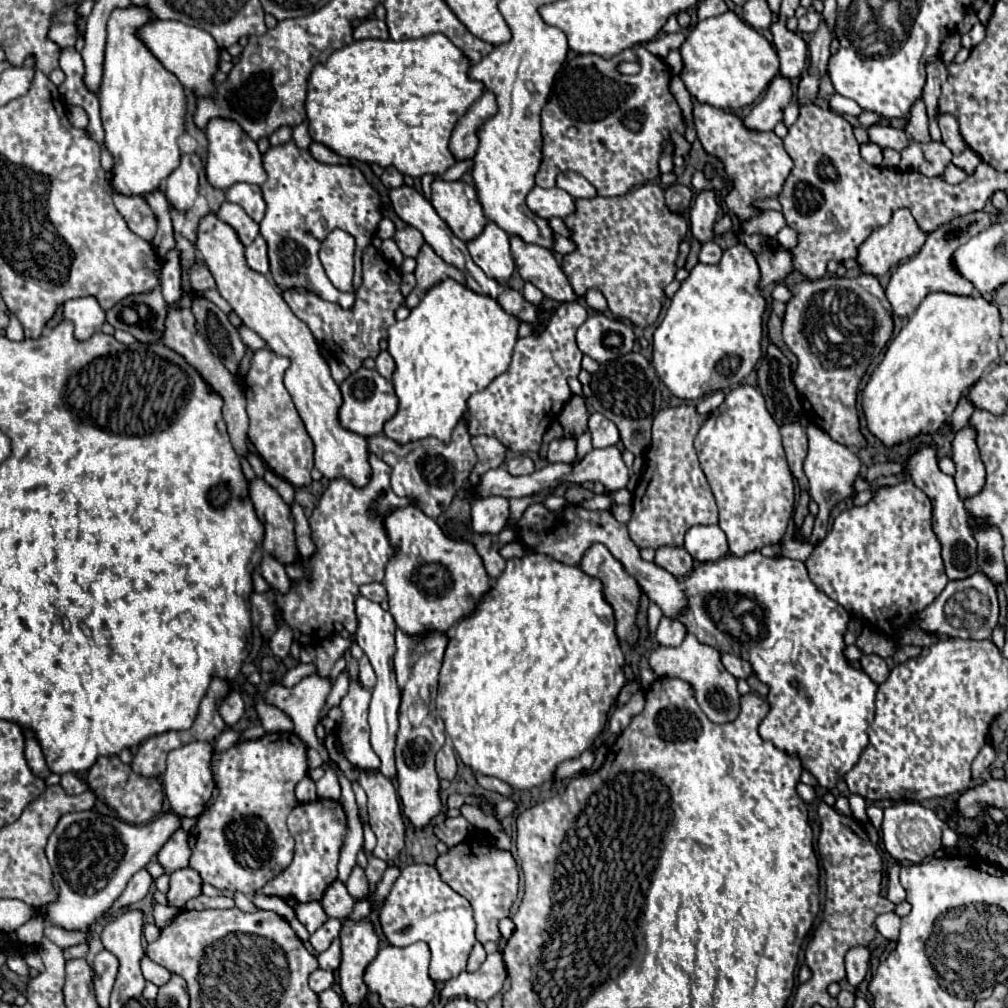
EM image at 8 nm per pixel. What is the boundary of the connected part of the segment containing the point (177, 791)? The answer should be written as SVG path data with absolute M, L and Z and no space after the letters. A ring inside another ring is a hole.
M194 741L168 753L168 769L162 775L162 785L164 785L164 793L170 801L172 811L178 813L180 817L200 815L204 809L204 803L210 799L210 793L214 787L212 769L210 769L212 753L214 753L214 747L208 741L206 743Z

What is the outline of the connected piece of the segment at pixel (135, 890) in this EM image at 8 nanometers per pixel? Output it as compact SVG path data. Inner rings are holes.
M146 869L138 871L138 873L130 879L128 887L124 889L124 893L122 893L122 895L114 901L114 905L104 913L104 917L116 915L120 909L132 907L134 903L138 903L140 899L144 899L146 893L148 893L148 889L150 889L150 883L152 883L152 877L148 875L148 871L146 871Z

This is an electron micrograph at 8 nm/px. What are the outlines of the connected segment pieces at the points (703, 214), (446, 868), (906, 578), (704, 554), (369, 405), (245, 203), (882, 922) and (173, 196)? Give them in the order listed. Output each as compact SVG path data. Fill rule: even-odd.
M702 191L696 195L690 207L690 231L698 243L714 239L714 223L718 217L718 203L712 191Z
M476 835L478 843L488 843L488 849L484 853L472 853L472 845L470 849L464 849L466 845L456 845L450 847L446 853L438 855L434 867L440 873L442 881L448 883L456 893L460 893L462 897L466 897L472 905L474 911L474 919L476 919L476 939L480 943L488 943L488 941L498 941L500 939L500 931L498 931L498 923L500 919L508 917L508 911L512 907L512 903L516 901L518 895L518 867L516 861L512 857L510 851L504 851L496 845L492 845L488 841L488 837L484 835Z
M912 481L880 487L874 497L862 505L842 511L828 535L814 547L806 559L806 569L812 583L830 599L840 603L850 615L870 623L892 623L890 635L896 635L896 623L908 621L916 611L924 611L946 587L946 571L942 567L942 543L932 529L932 503L924 491L918 491Z
M698 525L686 533L684 549L698 563L712 563L728 553L728 541L718 525Z
M360 367L356 373L352 373L342 385L342 407L338 411L340 425L348 431L354 431L364 437L378 435L382 431L382 423L390 421L390 415L398 409L398 397L394 395L394 387L390 387L390 381L386 381L376 369Z
M234 183L234 187L230 187L226 191L226 199L230 203L240 205L254 221L260 223L260 219L264 217L266 205L262 199L262 191L258 185L250 185L250 183Z
M884 913L876 919L876 929L882 933L884 939L888 941L896 941L898 937L898 929L900 929L900 919L896 913Z
M184 153L180 167L166 179L164 195L178 211L188 211L196 199L202 161L196 153Z

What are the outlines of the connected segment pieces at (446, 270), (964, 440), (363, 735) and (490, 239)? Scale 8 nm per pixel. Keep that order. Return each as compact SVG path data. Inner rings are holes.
M428 243L422 245L422 249L420 249L420 253L418 253L418 257L416 257L416 271L414 271L414 275L416 275L416 287L412 289L412 293L410 293L408 299L406 299L406 305L408 305L410 309L418 305L418 301L422 299L422 295L424 295L432 285L440 283L440 281L446 279L446 277L452 277L452 279L456 279L456 281L460 281L460 283L466 281L466 279L464 279L464 273L462 273L458 267L448 265L446 261L442 261Z
M966 425L956 433L952 443L952 459L956 463L954 481L958 487L958 495L964 501L970 499L970 495L978 495L978 491L982 491L986 483L984 463L980 461L974 437L974 429Z
M350 667L350 689L340 703L344 713L342 725L336 729L336 737L342 743L346 759L362 771L376 771L380 767L378 755L370 747L368 727L370 691L358 683L358 667Z
M486 223L484 231L468 241L468 251L474 263L498 283L506 283L514 271L510 255L510 235L496 223Z

